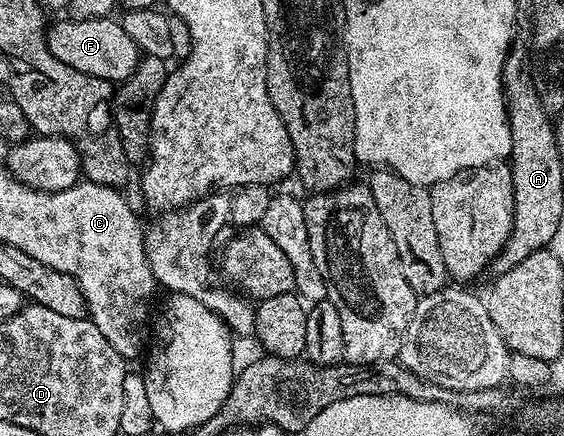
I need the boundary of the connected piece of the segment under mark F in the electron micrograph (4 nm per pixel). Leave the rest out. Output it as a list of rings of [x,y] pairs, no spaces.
[[[66,17],[60,19],[60,23],[55,23],[52,27],[50,24],[46,28],[47,48],[49,53],[53,53],[53,57],[57,57],[57,61],[69,65],[69,69],[77,69],[77,73],[89,73],[89,77],[101,77],[112,85],[122,83],[124,79],[130,77],[133,69],[137,69],[141,52],[137,49],[137,45],[133,45],[133,40],[129,38],[129,33],[125,33],[123,24],[118,18],[108,17],[93,21],[73,21]]]

